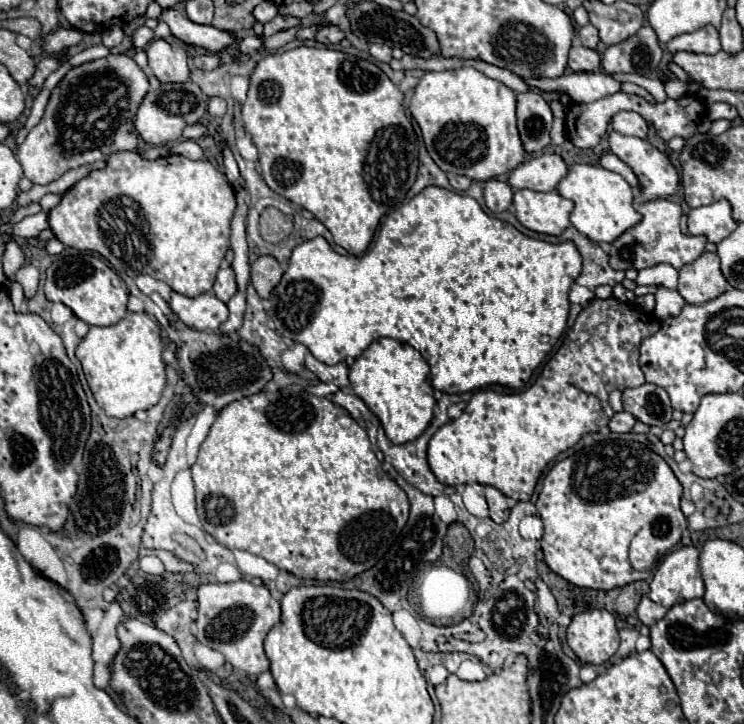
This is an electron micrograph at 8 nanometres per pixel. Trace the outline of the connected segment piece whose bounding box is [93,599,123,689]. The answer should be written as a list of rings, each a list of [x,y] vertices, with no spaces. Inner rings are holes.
[[[115,599],[95,637],[93,637],[93,659],[95,659],[95,685],[105,689],[109,685],[109,661],[115,657],[119,649],[119,637],[117,637],[117,627],[123,621],[123,609],[119,605],[119,599]]]

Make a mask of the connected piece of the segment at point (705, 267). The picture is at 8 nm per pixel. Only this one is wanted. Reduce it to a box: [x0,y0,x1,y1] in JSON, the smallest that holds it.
[679,251,727,305]

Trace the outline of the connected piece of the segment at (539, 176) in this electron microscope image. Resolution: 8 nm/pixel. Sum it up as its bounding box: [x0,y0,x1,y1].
[509,155,567,191]

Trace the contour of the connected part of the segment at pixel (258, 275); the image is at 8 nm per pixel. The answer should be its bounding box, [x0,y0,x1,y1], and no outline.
[251,257,281,299]

